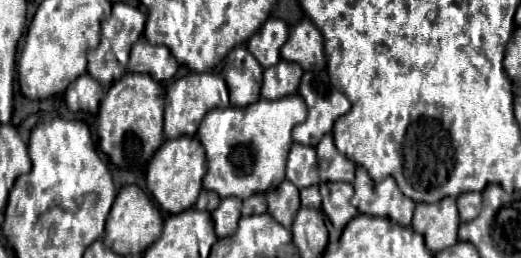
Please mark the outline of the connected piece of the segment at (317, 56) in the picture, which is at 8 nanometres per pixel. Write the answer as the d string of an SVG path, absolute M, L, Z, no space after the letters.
M303 18L299 24L291 28L289 40L281 48L281 58L289 62L297 62L305 70L325 68L323 36L309 18Z

